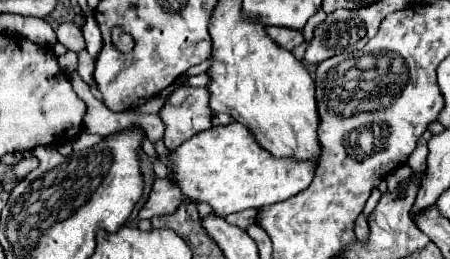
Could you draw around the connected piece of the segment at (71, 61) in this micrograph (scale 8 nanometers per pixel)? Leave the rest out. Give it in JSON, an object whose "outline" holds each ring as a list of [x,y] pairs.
{"outline":[[[69,51],[66,54],[60,56],[60,58],[58,58],[58,62],[60,62],[60,66],[64,68],[64,71],[74,72],[76,71],[78,65],[77,54]]]}

